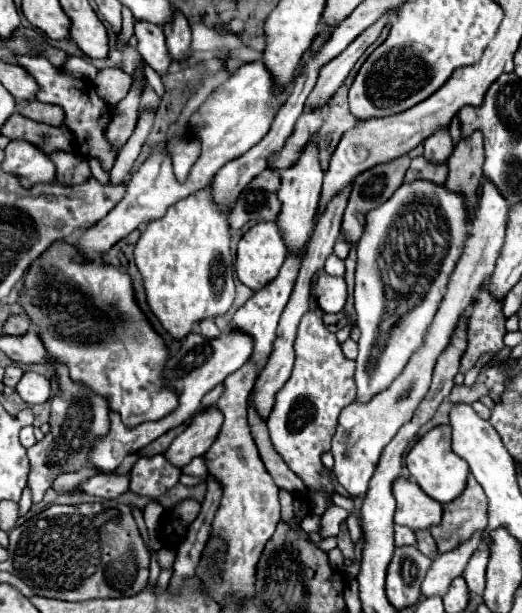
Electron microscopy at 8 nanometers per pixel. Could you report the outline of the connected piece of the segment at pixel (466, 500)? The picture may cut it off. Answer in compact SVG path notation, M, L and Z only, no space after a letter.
M468 477L468 485L462 495L444 505L442 521L430 527L430 533L436 541L438 553L454 549L462 539L470 537L474 531L486 529L486 495L474 477Z

